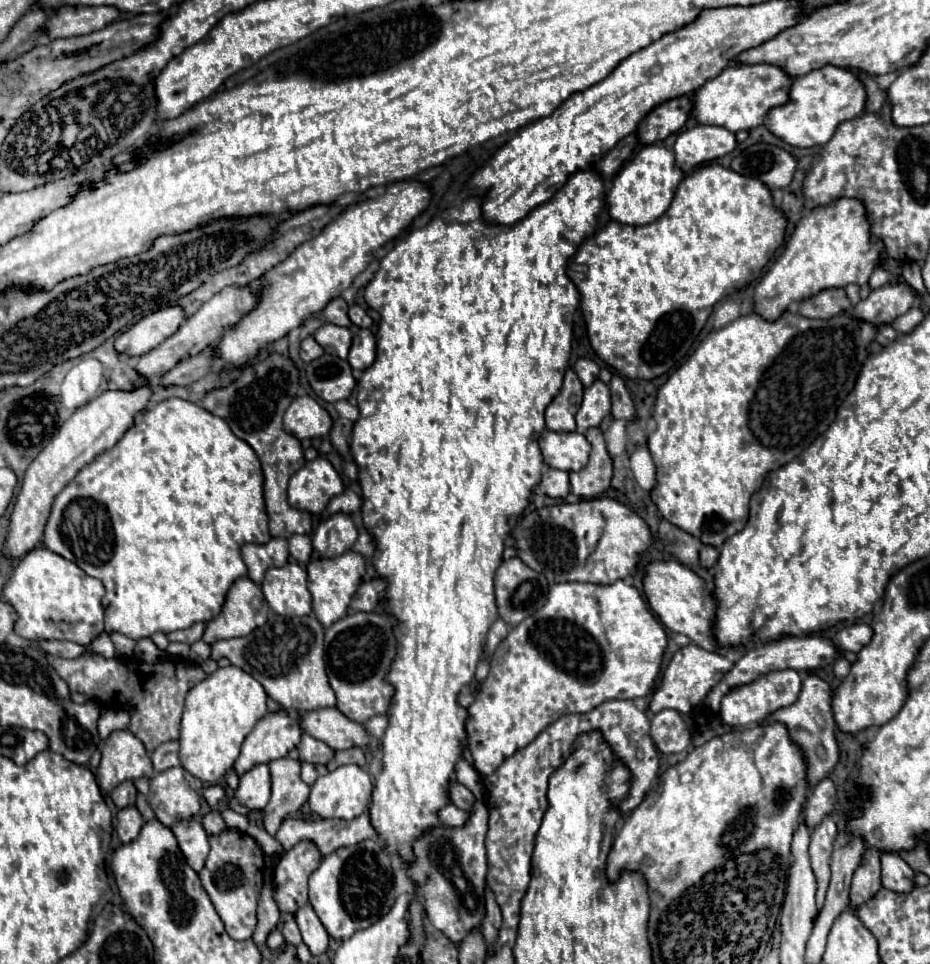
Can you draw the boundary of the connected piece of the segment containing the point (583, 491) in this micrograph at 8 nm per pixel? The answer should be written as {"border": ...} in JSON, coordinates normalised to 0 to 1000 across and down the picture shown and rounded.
{"border":[[[633,444],[629,450],[635,461],[633,479],[623,490],[614,490],[614,510],[625,517],[638,517],[653,508],[659,494],[659,479],[651,465],[651,454],[644,444]]]}

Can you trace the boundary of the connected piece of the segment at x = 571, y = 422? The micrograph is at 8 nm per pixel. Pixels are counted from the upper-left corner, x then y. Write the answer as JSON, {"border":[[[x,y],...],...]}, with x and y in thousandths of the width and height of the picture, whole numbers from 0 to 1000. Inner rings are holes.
{"border":[[[617,384],[608,386],[603,407],[586,425],[588,444],[597,448],[616,448],[619,446],[618,430],[626,417],[628,400]]]}

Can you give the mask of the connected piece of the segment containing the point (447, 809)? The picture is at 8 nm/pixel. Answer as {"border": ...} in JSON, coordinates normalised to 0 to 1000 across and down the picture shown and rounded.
{"border":[[[478,834],[472,842],[470,842],[472,853],[476,853],[478,857],[496,857],[502,851],[502,842],[487,836],[487,834]]]}

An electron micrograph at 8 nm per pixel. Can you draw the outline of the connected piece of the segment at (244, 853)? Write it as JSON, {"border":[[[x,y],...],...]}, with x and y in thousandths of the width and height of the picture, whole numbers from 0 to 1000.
{"border":[[[242,859],[233,867],[225,867],[225,876],[227,884],[218,902],[214,905],[216,919],[220,921],[233,948],[238,950],[244,969],[253,975],[266,975],[272,971],[276,961],[276,936],[283,923],[285,886],[268,865],[248,859]]]}

